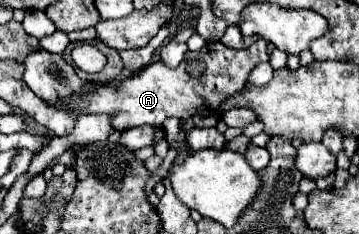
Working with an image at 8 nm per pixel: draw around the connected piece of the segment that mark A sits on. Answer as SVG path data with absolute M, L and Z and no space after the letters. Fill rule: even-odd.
M258 39L246 49L230 49L220 41L208 41L200 51L188 51L176 69L156 61L150 63L142 73L120 81L116 87L90 83L90 97L74 101L74 105L70 105L70 113L108 113L112 115L112 127L116 131L142 125L160 127L168 117L186 119L202 111L216 113L226 97L230 99L244 89L248 73L258 63L270 61L266 45L266 39Z

